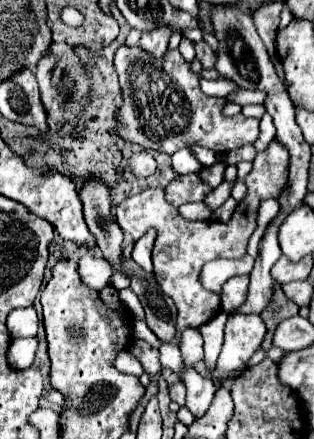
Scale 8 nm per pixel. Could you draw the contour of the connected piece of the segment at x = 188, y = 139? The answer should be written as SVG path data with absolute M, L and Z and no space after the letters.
M120 45L116 55L114 55L114 67L120 77L120 87L122 87L122 105L116 111L116 133L128 143L136 143L146 151L178 151L188 145L202 145L208 147L216 153L226 153L232 149L242 147L244 143L254 143L258 139L258 119L246 119L244 115L238 117L224 117L222 107L228 103L226 99L220 97L208 97L200 89L200 77L192 73L190 63L184 61L178 49L168 49L164 57L156 59L150 57L148 51L142 47L134 45Z

